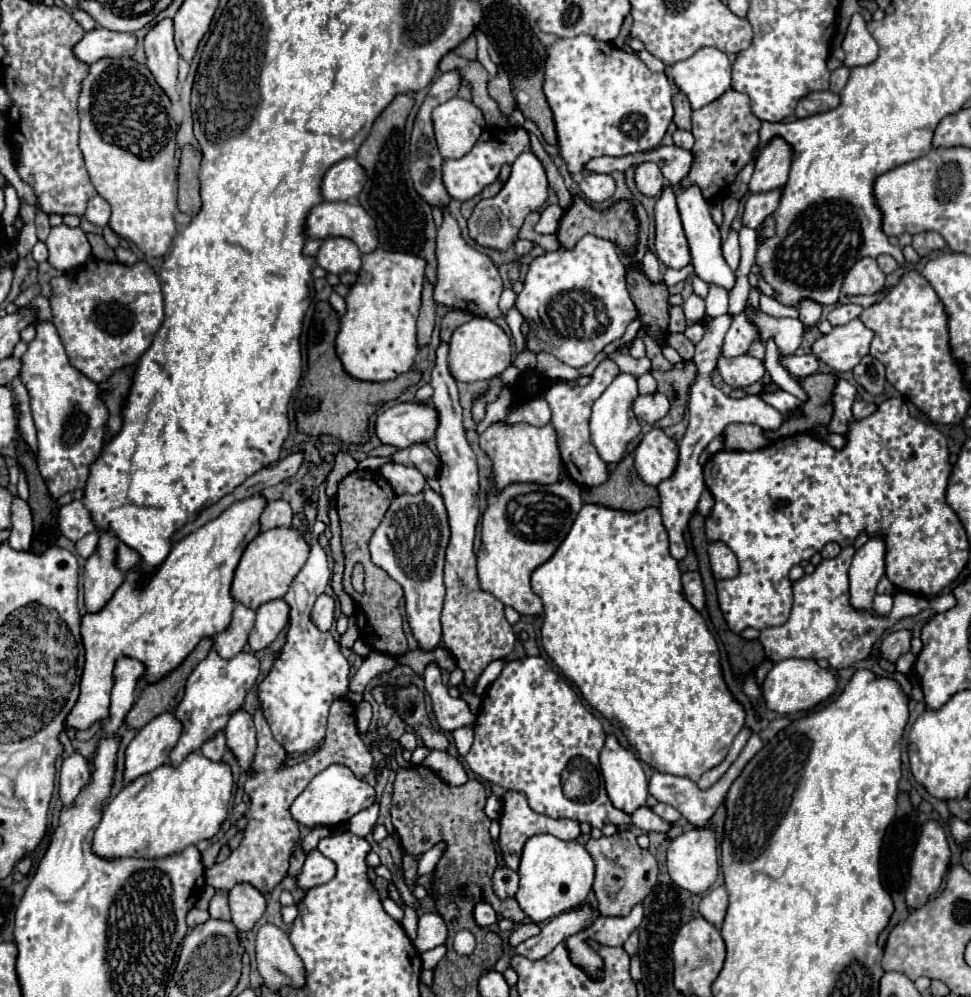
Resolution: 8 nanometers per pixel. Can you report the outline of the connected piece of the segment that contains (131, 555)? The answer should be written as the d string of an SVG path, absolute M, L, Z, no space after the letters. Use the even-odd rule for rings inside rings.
M125 543L117 545L117 567L125 573L127 569L135 567L141 561L141 555L137 551L133 551L131 547L127 547Z

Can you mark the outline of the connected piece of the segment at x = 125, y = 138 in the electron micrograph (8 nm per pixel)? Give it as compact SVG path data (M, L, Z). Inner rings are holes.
M105 57L89 65L89 71L81 83L79 119L79 147L83 151L91 183L97 193L107 199L113 211L109 227L117 235L133 241L147 257L163 257L169 251L173 235L177 231L173 219L173 215L177 213L177 173L173 167L177 123L173 119L171 99L159 87L147 65L137 63L131 57Z

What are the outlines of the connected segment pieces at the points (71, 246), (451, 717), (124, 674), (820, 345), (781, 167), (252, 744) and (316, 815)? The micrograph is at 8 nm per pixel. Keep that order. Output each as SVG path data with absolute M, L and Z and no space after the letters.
M65 223L51 227L51 233L47 237L47 249L49 263L61 271L69 271L93 259L87 233L81 227L67 227Z
M431 661L423 673L425 689L433 701L433 713L437 723L445 731L453 731L457 727L469 727L475 723L475 715L469 711L469 705L463 699L453 699L447 687L441 683L441 669L437 661Z
M121 657L115 665L115 685L111 691L111 717L105 725L105 731L109 735L115 735L119 727L123 725L125 713L133 707L135 689L139 687L139 679L143 673L143 665L135 659Z
M853 319L847 325L833 327L829 335L821 335L813 343L811 353L835 371L851 371L861 357L869 353L871 339L873 331L867 329L859 319Z
M779 135L773 137L765 145L765 149L761 149L755 161L755 171L749 183L749 191L761 193L785 185L791 161L793 161L793 147L783 137Z
M247 711L233 713L233 717L229 719L225 727L225 737L227 737L227 747L235 755L239 767L245 773L249 773L253 757L255 757L255 749L257 749L253 717Z
M331 765L311 779L305 791L293 801L291 815L307 825L307 827L339 827L347 823L355 813L367 809L375 801L375 789L363 779L355 777L355 773L345 765Z

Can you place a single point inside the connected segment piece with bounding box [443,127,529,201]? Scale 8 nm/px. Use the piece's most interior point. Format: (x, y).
(463, 178)

